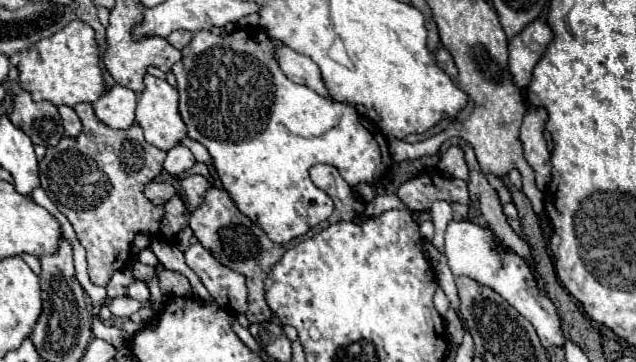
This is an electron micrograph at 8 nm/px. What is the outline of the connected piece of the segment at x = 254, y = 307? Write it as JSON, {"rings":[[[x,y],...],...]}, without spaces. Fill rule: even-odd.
{"rings":[[[210,188],[208,190],[204,202],[192,212],[190,228],[192,228],[194,236],[198,238],[198,242],[206,250],[216,254],[216,258],[220,258],[220,262],[224,262],[226,266],[232,266],[232,270],[246,276],[248,302],[250,302],[250,308],[246,312],[248,320],[250,322],[270,320],[272,310],[270,310],[270,306],[266,304],[266,298],[264,298],[264,280],[266,280],[268,272],[272,270],[272,266],[284,256],[288,246],[286,244],[274,244],[264,234],[264,230],[260,230],[260,226],[256,226],[250,218],[246,218],[236,208],[230,194],[226,190],[222,190],[222,188]]]}

